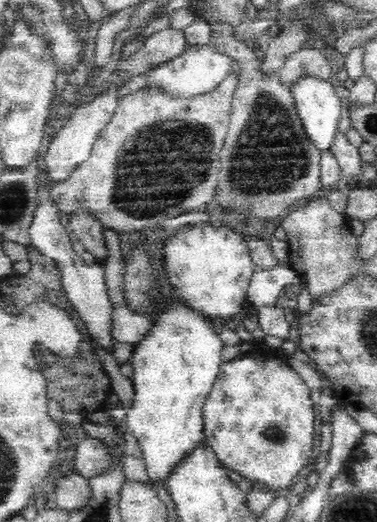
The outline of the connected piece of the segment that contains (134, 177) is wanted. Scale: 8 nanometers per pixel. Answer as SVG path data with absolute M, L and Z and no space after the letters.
M232 70L218 84L214 84L214 88L188 96L173 94L167 86L157 82L146 83L136 92L119 96L118 106L93 144L90 156L80 162L66 180L51 184L51 198L62 220L67 224L74 213L86 211L104 230L130 234L159 224L166 218L174 218L191 210L204 210L205 205L217 194L221 148L226 136L230 98L236 78Z

